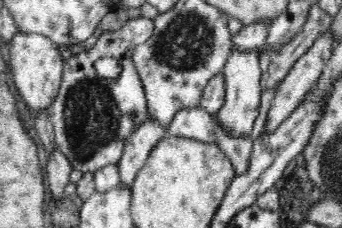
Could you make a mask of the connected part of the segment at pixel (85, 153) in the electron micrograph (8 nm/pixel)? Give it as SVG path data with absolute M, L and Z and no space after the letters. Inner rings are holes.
M129 19L120 30L103 32L92 48L63 61L59 93L48 111L53 124L55 148L72 163L72 170L96 172L107 164L118 164L125 140L146 118L146 97L140 75L132 60L133 50L154 34L153 20ZM102 57L114 57L122 65L118 78L98 76L94 63Z

